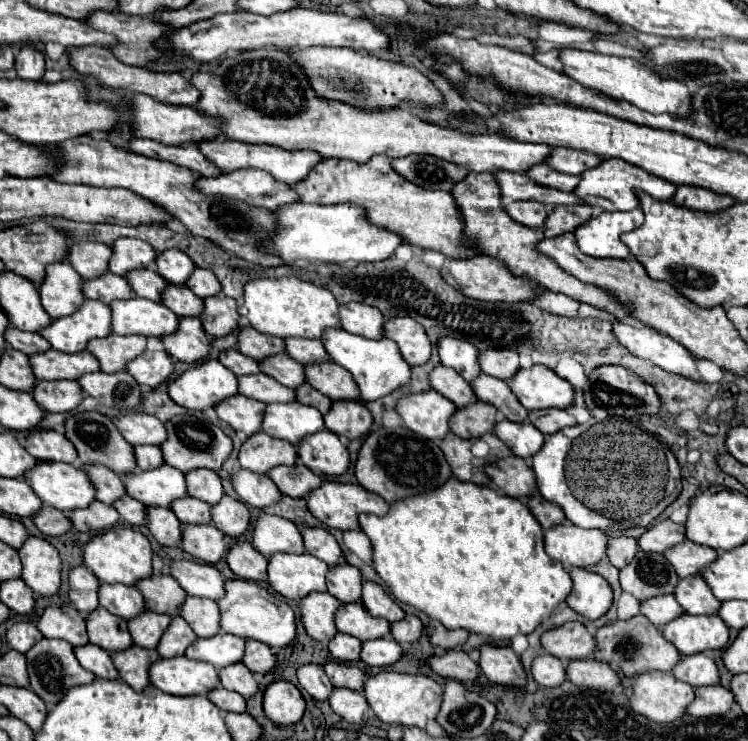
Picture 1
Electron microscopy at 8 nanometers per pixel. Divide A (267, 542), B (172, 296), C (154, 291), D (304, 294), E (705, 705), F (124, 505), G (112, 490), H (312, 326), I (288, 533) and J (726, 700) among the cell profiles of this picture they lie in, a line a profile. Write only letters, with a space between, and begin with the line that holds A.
A I
B
C
D H
E J
F
G

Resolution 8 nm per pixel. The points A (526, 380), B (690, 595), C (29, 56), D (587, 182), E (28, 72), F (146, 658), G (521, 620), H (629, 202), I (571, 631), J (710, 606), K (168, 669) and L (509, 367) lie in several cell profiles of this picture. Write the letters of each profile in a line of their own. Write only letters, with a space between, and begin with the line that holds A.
A
B J
C E
D H
F
G
I
K
L

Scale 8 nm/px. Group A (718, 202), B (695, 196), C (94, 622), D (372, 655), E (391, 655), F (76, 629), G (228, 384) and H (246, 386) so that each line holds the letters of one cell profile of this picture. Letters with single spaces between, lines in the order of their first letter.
A B
C
D E
F
G
H

